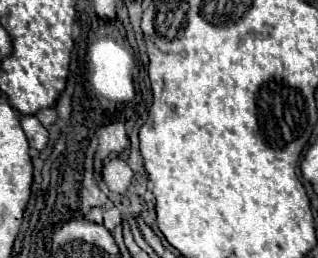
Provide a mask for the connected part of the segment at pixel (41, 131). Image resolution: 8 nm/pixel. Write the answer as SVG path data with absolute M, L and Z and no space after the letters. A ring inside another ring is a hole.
M23 116L21 128L23 128L23 132L25 132L31 148L35 148L39 152L45 150L47 142L49 142L49 134L47 134L47 128L35 116Z

